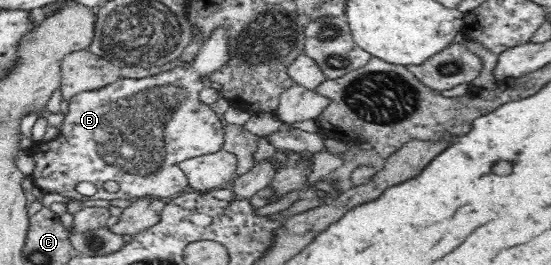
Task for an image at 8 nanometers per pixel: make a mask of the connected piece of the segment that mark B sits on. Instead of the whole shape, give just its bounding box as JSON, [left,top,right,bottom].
[27,26,229,201]

